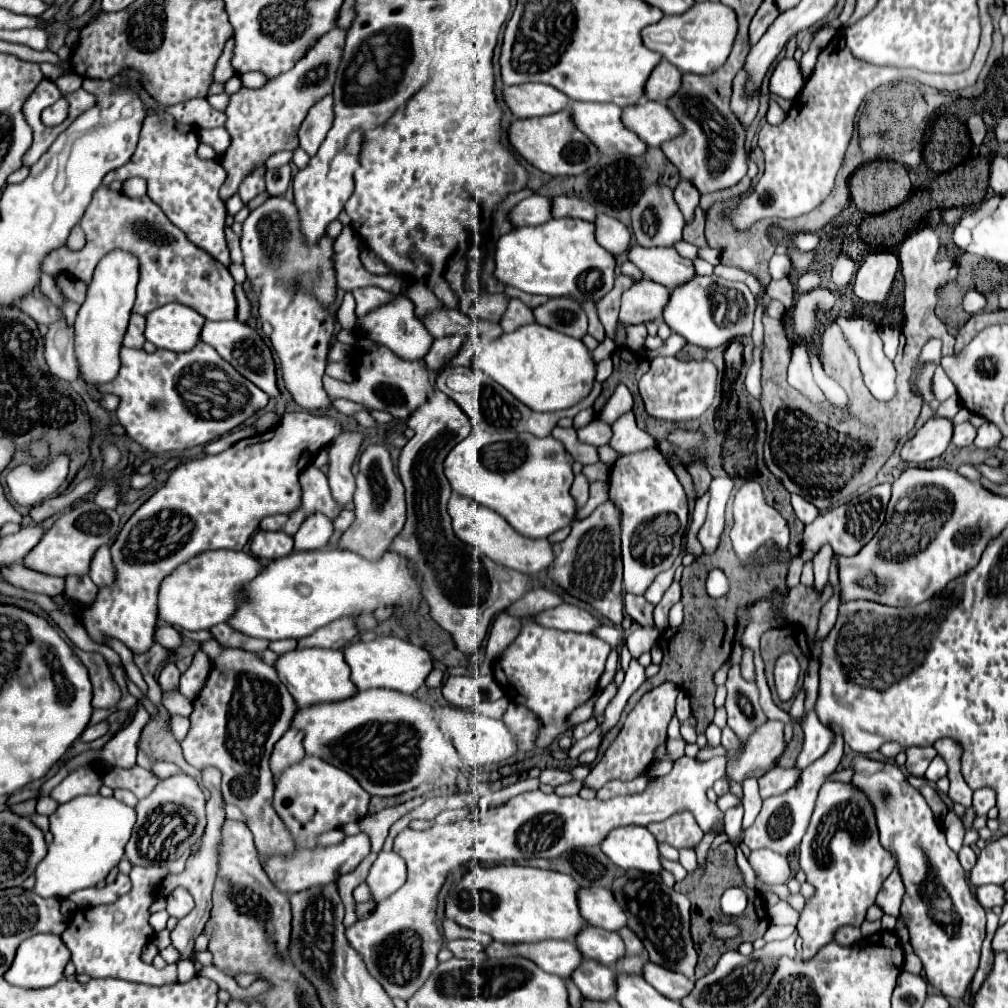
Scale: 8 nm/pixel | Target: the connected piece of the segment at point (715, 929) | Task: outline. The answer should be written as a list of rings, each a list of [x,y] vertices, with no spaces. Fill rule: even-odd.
[[[716,923],[712,925],[712,937],[718,941],[726,941],[726,939],[734,939],[740,935],[740,927],[738,925],[726,925],[726,923]]]

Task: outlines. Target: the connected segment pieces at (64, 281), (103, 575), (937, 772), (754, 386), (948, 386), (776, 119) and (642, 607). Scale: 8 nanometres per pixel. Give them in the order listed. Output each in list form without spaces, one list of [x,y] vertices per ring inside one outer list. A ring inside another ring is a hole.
[[[68,273],[56,275],[56,285],[60,285],[60,293],[64,293],[66,301],[84,301],[86,299],[86,285],[80,279],[74,279]]]
[[[102,545],[96,551],[96,557],[92,557],[92,565],[90,565],[90,579],[96,585],[110,585],[116,577],[114,565],[112,565],[112,557],[110,557],[110,547]]]
[[[934,757],[932,759],[932,763],[928,765],[928,771],[926,771],[926,779],[928,781],[932,781],[932,783],[936,783],[940,777],[944,777],[946,775],[946,763],[944,763],[944,759],[942,757]]]
[[[764,343],[760,347],[754,347],[752,363],[746,373],[746,389],[750,395],[754,395],[756,399],[761,396],[761,367],[762,367],[762,349]]]
[[[938,367],[934,377],[932,377],[932,393],[934,393],[936,401],[946,401],[948,397],[956,395],[956,389],[952,387],[952,381],[944,375],[942,367]]]
[[[770,101],[769,108],[766,114],[766,120],[771,125],[779,125],[784,121],[786,113],[783,109],[780,109],[779,105],[776,105],[774,101]]]
[[[624,595],[624,609],[626,613],[640,625],[652,625],[652,611],[654,611],[654,605],[650,605],[644,597],[638,597],[638,595]]]

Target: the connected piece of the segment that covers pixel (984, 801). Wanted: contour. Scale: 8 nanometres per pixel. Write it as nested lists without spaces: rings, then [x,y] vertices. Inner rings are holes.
[[[978,789],[974,791],[974,811],[978,815],[986,815],[992,807],[996,805],[996,793],[992,793],[992,789]]]

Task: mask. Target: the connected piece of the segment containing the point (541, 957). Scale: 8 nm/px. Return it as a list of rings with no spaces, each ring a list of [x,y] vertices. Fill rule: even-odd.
[[[492,941],[485,952],[490,958],[530,957],[546,973],[560,977],[570,977],[582,961],[576,945],[570,941],[540,941],[540,945],[500,945]]]

